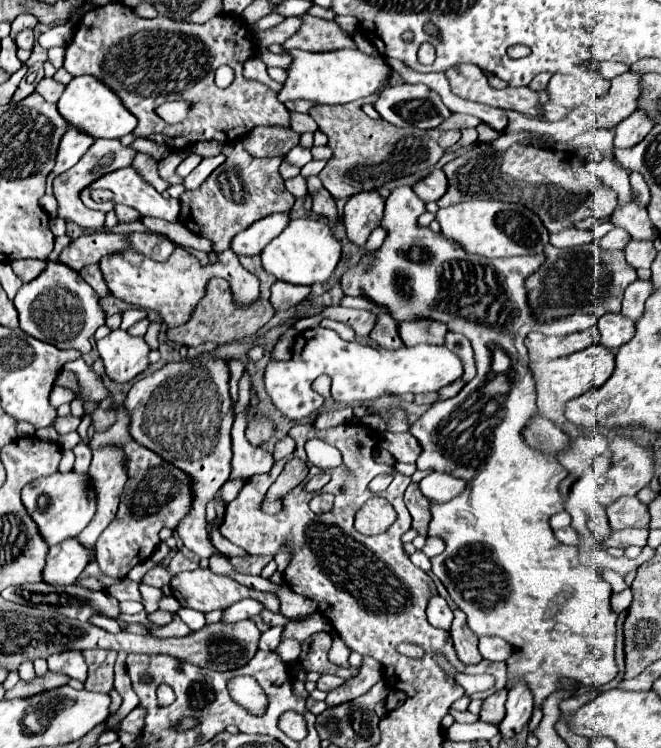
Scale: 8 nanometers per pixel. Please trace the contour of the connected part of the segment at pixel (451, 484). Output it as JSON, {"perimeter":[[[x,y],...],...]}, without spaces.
{"perimeter":[[[431,472],[429,476],[425,476],[421,480],[421,492],[431,500],[431,502],[449,502],[455,496],[459,496],[459,492],[463,492],[465,482],[461,482],[459,478],[451,476],[451,474],[443,474],[443,472]]]}

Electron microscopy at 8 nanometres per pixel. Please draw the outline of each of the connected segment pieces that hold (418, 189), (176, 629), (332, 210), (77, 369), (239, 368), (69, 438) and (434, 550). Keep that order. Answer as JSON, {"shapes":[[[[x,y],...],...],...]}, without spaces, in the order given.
{"shapes":[[[[431,170],[425,178],[421,178],[415,186],[413,186],[415,194],[423,200],[423,202],[431,202],[431,200],[439,200],[445,190],[447,190],[447,178],[443,174],[443,170]]],[[[175,615],[174,620],[166,626],[151,629],[151,635],[157,638],[183,637],[188,635],[191,630],[189,627]]],[[[321,188],[319,192],[313,194],[313,212],[337,220],[337,206],[335,206],[335,200],[333,200],[333,196],[331,196],[325,188]]],[[[77,358],[73,362],[65,362],[64,369],[73,370],[79,378],[79,386],[81,386],[81,394],[83,398],[87,400],[95,400],[95,402],[101,402],[107,398],[107,388],[101,380],[101,376],[83,362],[83,358]]],[[[232,359],[229,363],[229,372],[230,372],[230,394],[233,400],[233,410],[235,410],[235,406],[237,405],[239,394],[238,394],[238,382],[239,378],[241,378],[244,370],[244,364],[237,359]]],[[[69,432],[64,435],[60,435],[58,444],[60,447],[62,446],[63,450],[72,450],[79,442],[81,442],[81,438],[77,432]]],[[[427,538],[427,542],[425,542],[425,546],[423,546],[423,552],[431,558],[431,556],[437,556],[437,554],[441,554],[445,550],[445,542],[441,540],[441,538]]]]}

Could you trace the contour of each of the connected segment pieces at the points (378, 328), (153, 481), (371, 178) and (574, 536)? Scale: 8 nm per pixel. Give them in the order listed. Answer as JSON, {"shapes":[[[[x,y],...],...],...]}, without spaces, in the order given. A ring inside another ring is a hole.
{"shapes":[[[[389,314],[377,316],[375,330],[371,330],[369,338],[373,342],[377,342],[377,346],[381,346],[381,348],[401,348],[403,346],[403,340],[397,332],[397,322]]],[[[113,402],[109,410],[115,412],[115,422],[107,430],[95,432],[91,438],[91,446],[121,446],[127,454],[129,480],[125,492],[121,494],[121,504],[115,520],[101,532],[101,536],[95,542],[95,558],[103,574],[121,580],[129,574],[129,570],[135,564],[151,558],[151,554],[157,548],[161,528],[175,530],[177,524],[189,514],[189,508],[193,504],[193,490],[189,488],[189,476],[185,476],[185,472],[179,472],[179,468],[173,468],[173,464],[169,464],[159,454],[151,452],[149,448],[137,444],[131,438],[129,412],[123,402]]],[[[377,94],[345,106],[317,106],[311,110],[311,118],[319,124],[319,130],[329,136],[329,148],[333,150],[333,156],[321,170],[319,178],[335,200],[351,198],[365,190],[377,190],[389,180],[431,168],[443,152],[461,138],[459,130],[439,130],[437,134],[435,130],[397,128],[385,120],[371,120],[361,112],[361,106],[365,102],[375,102],[375,98]]],[[[567,526],[567,530],[555,530],[555,536],[559,538],[559,542],[563,544],[571,544],[571,546],[579,546],[579,534],[573,526]]]]}

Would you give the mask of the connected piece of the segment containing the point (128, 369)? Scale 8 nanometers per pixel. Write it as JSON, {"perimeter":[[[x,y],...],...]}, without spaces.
{"perimeter":[[[113,330],[109,336],[97,340],[97,350],[99,350],[99,356],[105,362],[107,376],[115,382],[129,382],[129,380],[137,378],[141,372],[145,372],[147,366],[149,366],[149,358],[147,358],[149,346],[147,346],[145,338],[129,336],[125,330]]]}

